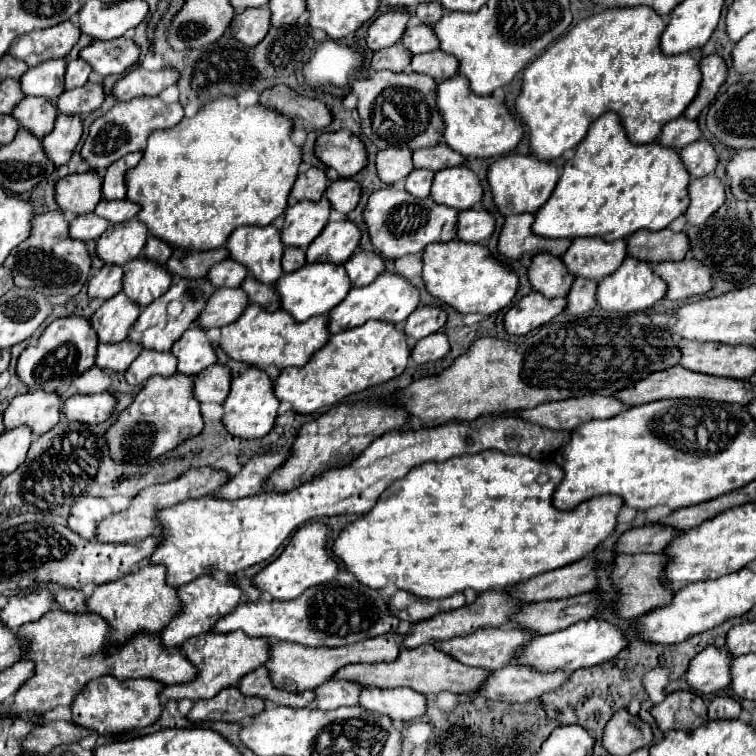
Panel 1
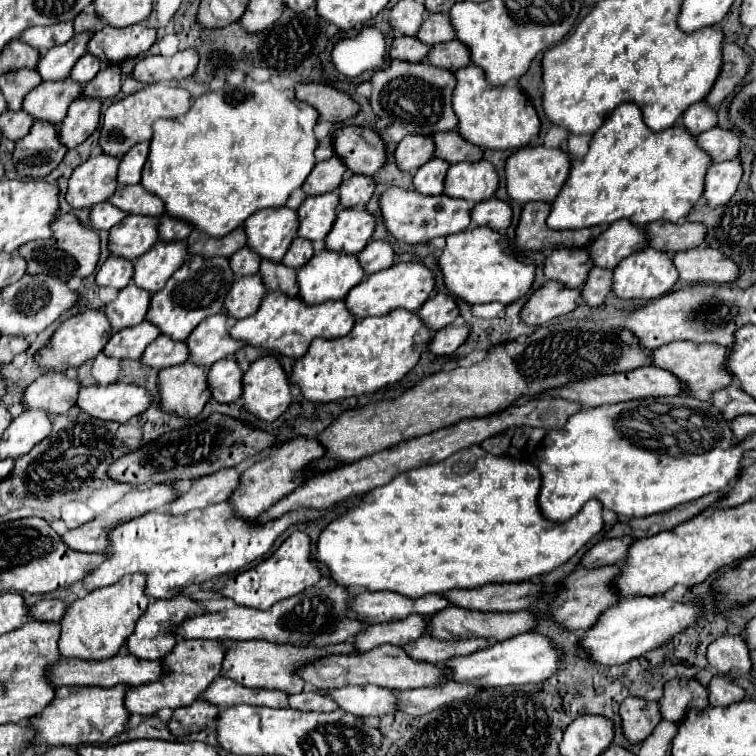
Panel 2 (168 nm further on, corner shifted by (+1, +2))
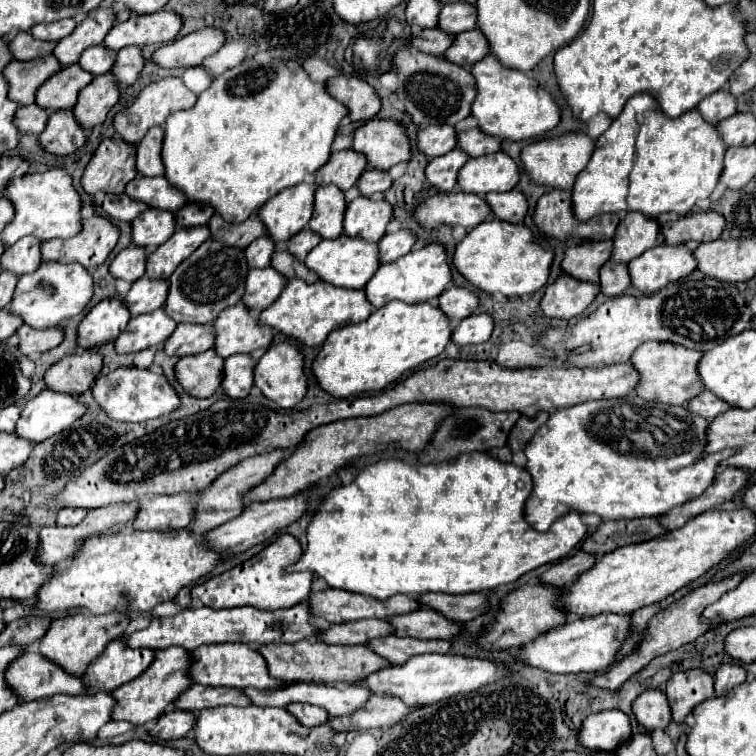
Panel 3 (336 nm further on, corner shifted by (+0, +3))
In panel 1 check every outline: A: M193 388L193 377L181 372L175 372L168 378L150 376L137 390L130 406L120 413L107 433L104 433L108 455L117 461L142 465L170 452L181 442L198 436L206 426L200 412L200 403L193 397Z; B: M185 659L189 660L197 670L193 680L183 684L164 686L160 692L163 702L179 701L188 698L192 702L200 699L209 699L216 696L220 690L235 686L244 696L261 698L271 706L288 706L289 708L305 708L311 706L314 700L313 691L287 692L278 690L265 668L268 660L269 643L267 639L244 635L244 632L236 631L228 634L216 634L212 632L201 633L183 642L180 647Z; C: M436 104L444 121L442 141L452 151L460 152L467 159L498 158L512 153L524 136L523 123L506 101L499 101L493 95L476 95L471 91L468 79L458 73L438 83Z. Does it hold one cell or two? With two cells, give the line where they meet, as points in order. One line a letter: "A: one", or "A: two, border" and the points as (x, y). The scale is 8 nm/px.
A: one
B: two, border (263, 666), (259, 665), (248, 671), (237, 682), (237, 686)
C: one

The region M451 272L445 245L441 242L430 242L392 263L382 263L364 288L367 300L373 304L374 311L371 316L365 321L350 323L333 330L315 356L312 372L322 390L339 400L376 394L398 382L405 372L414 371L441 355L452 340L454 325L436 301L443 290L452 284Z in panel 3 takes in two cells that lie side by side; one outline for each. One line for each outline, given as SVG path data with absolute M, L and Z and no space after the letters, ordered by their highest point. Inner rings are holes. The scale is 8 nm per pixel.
M430 242L421 249L413 249L404 257L392 261L392 263L382 263L377 269L375 276L367 282L364 288L367 300L373 304L373 308L380 309L389 301L405 301L405 303L421 303L423 301L436 302L445 288L452 284L451 267L448 263L445 245L441 242Z
M389 301L380 309L374 308L371 316L359 323L350 323L335 329L320 346L317 356L312 363L312 372L320 387L339 400L354 396L376 394L388 389L398 382L407 371L425 365L426 362L438 357L452 340L454 325L445 316L436 302L405 303L405 301Z

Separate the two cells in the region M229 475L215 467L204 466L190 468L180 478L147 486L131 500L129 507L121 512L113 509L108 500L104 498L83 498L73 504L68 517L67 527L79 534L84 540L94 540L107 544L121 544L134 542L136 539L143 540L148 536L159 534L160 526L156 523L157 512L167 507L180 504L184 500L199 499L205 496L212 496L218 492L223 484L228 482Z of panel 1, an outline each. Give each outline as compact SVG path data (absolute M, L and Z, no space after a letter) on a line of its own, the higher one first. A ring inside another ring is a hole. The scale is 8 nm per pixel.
M204 466L190 468L190 470L187 470L185 474L175 480L163 484L155 484L155 486L147 486L131 500L126 510L116 511L112 515L107 516L107 519L103 519L102 523L98 525L95 541L107 544L121 544L134 542L136 539L143 540L143 538L148 538L148 536L159 534L160 526L156 523L159 510L180 504L184 500L212 496L223 487L223 484L228 482L228 478L229 475L225 471L215 467Z
M83 498L73 504L67 527L84 540L94 540L98 525L112 515L113 509L104 498Z

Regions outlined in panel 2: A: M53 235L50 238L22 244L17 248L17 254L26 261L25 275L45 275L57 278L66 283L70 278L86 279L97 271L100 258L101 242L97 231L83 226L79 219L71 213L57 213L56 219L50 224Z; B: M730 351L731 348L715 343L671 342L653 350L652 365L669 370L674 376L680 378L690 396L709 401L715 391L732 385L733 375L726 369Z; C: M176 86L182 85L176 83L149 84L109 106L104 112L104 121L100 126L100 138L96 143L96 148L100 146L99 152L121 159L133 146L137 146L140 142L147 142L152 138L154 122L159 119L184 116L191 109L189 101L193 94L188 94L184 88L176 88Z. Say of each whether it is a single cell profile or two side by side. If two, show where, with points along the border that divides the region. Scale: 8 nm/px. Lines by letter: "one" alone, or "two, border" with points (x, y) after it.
A: one
B: one
C: one

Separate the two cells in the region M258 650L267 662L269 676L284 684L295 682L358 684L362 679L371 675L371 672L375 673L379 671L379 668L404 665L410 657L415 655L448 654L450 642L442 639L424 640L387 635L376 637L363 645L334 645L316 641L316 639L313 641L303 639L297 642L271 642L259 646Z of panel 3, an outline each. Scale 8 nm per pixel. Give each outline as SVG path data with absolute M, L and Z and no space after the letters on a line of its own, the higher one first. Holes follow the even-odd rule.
M387 635L386 637L376 637L366 644L368 649L379 655L384 661L388 661L390 666L404 665L410 657L421 654L448 654L450 642L448 640L424 640L414 639L414 637L396 637Z
M303 639L297 642L271 642L267 645L259 646L264 660L267 662L269 676L280 682L322 682L334 683L343 682L358 684L362 679L368 677L379 668L390 666L388 661L373 653L371 649L363 645L334 645Z

